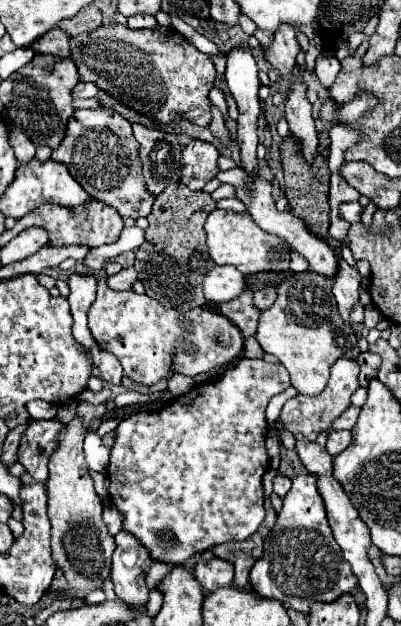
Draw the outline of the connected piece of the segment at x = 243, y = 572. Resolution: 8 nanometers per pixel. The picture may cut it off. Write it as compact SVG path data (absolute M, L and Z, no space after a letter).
M269 499L265 501L265 507L269 511L267 519L265 519L265 525L261 525L261 529L251 535L249 539L245 539L243 543L221 543L221 545L215 545L211 547L213 555L219 557L219 559L225 559L225 561L233 561L233 567L235 567L235 579L233 579L233 585L239 587L239 589L245 589L247 583L249 583L249 571L253 567L253 563L263 555L263 535L269 533L269 525L271 525L271 515L275 517L275 513L271 511L271 505L269 505Z

